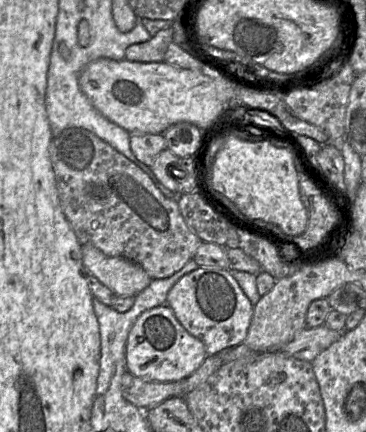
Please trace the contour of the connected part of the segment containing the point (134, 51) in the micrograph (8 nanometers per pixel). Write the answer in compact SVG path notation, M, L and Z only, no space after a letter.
M164 28L149 41L129 46L125 51L125 59L134 62L164 62L168 46L172 43L173 29Z

